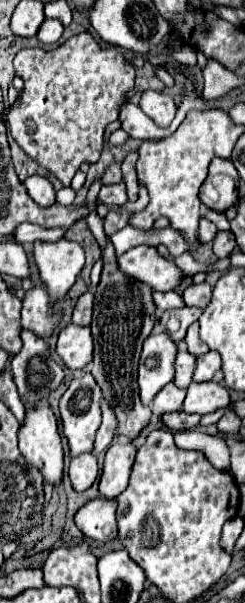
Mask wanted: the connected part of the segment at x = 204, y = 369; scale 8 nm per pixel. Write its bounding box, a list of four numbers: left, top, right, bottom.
[195,351,221,381]

